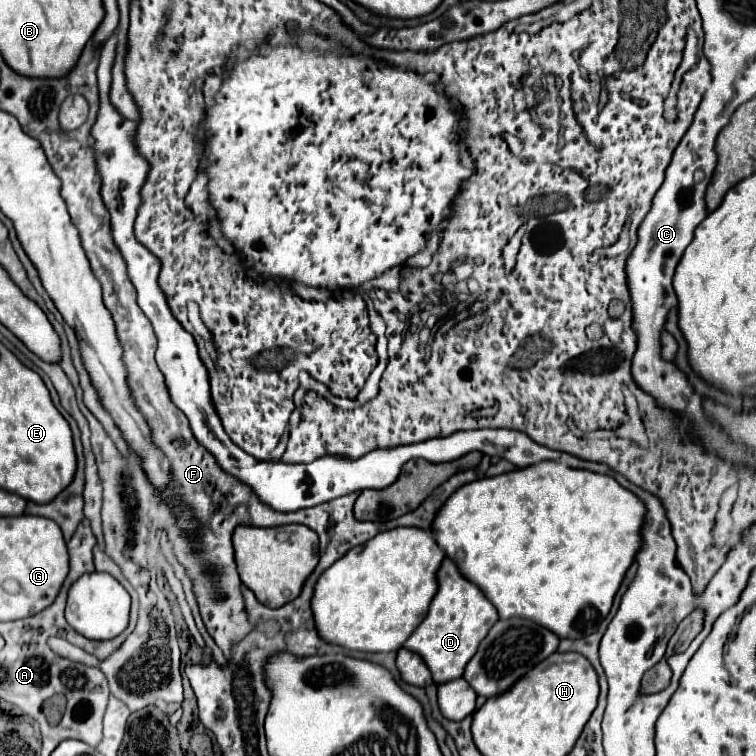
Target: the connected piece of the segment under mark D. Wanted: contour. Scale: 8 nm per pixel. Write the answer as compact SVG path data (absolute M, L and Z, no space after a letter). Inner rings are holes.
M444 559L438 569L438 591L430 603L428 615L416 627L416 631L404 643L404 649L418 653L428 665L432 679L436 685L462 677L466 663L478 649L478 643L486 637L490 627L498 621L498 613L490 601L482 595L482 591L466 581L456 565L450 559Z

